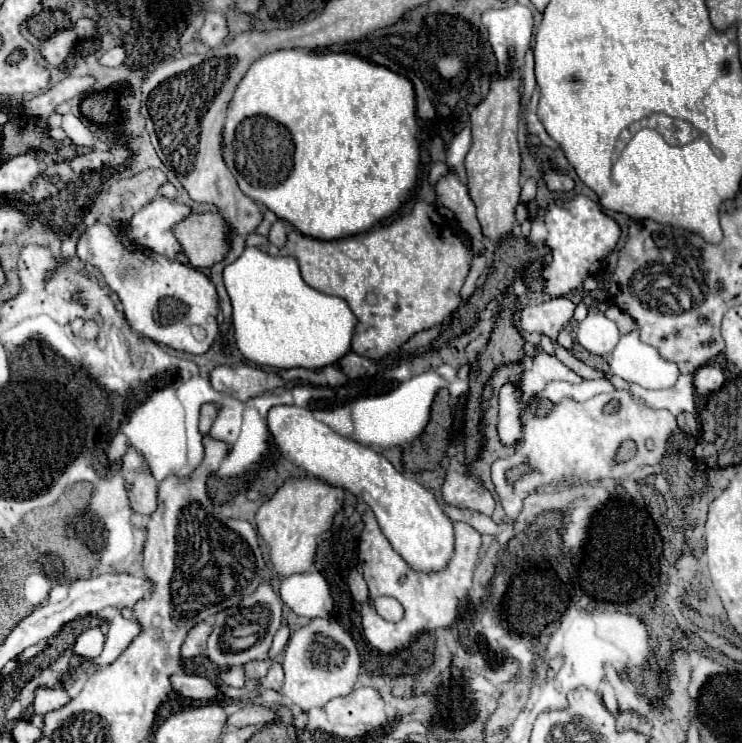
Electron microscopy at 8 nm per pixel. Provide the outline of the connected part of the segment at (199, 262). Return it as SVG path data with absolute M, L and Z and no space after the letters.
M193 213L177 225L177 239L191 267L209 269L231 251L229 225L221 213Z

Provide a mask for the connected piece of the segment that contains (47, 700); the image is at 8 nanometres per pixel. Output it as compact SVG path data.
M41 687L41 689L35 691L33 707L35 707L35 713L43 717L49 711L61 709L67 701L69 701L69 693L65 689L47 689L47 687Z

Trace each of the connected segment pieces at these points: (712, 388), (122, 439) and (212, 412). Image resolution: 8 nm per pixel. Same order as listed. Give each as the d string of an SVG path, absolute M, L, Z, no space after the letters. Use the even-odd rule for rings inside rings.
M711 365L699 367L693 377L693 385L695 385L695 391L699 397L709 397L711 393L719 391L723 383L725 383L723 371L717 367L711 367Z
M117 433L117 435L113 437L109 449L107 449L107 457L109 457L109 461L111 461L111 463L113 463L113 461L119 461L119 459L127 453L127 449L129 449L127 437L125 437L123 433Z
M205 405L205 407L201 409L201 423L199 423L201 431L209 431L209 427L211 427L211 423L213 423L215 417L217 417L217 407Z

